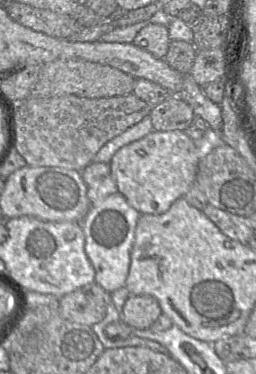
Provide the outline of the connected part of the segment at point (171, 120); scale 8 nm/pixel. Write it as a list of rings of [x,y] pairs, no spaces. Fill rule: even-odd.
[[[176,95],[152,107],[149,116],[155,131],[184,131],[195,117],[191,106]]]

